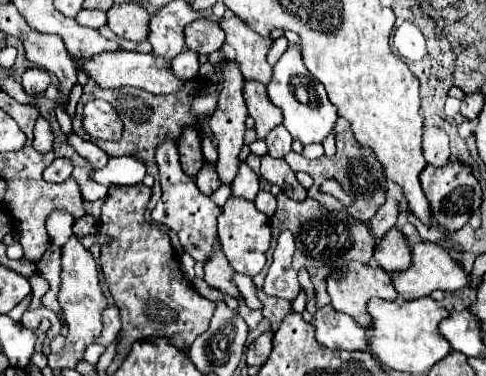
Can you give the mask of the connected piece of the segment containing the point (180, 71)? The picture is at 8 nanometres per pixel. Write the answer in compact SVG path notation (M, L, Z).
M184 49L184 51L170 63L170 71L172 71L172 75L178 77L178 79L194 79L194 77L198 77L198 67L200 67L200 63L198 63L196 53L192 53L192 51L188 51L188 49Z

